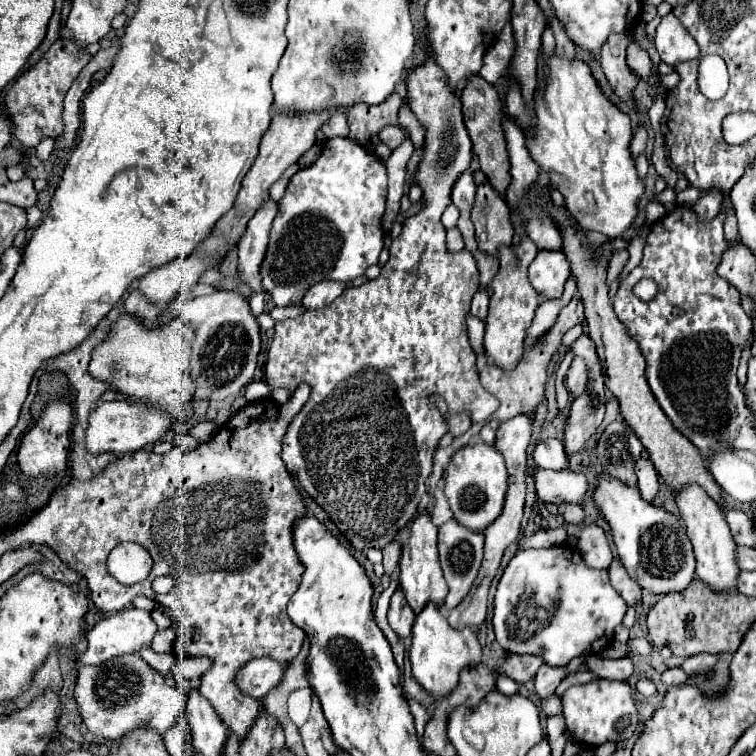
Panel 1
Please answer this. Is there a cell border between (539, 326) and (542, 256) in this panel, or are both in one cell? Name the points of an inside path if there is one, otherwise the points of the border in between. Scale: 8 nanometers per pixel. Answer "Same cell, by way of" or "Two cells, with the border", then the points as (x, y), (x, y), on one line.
Two cells, with the border (541, 300), (557, 299), (564, 292), (565, 284), (568, 282), (568, 279), (571, 276)

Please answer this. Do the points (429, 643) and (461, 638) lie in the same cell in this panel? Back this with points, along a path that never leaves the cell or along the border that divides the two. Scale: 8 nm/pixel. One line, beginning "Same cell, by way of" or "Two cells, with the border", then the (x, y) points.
Same cell, by way of (445, 636)

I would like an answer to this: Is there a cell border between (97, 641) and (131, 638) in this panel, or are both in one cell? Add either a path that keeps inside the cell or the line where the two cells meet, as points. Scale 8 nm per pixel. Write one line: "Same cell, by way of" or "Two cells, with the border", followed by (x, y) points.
Same cell, by way of (114, 639)

